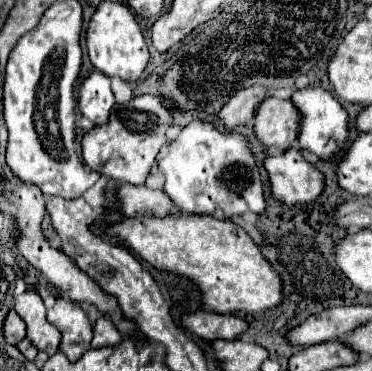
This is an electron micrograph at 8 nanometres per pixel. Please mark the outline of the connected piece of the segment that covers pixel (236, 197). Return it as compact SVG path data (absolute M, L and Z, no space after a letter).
M194 120L170 144L170 152L158 160L158 168L166 174L164 192L174 200L174 204L178 204L180 212L184 212L184 214L214 214L214 210L220 208L228 216L240 216L244 212L262 214L266 210L262 174L260 174L258 162L256 162L244 134L218 130L212 122Z

